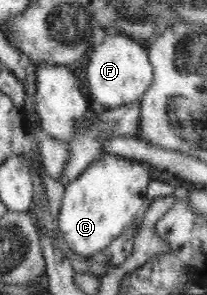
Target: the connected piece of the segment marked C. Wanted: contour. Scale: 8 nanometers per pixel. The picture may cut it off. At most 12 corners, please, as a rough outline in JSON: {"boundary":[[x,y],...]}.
{"boundary":[[105,153],[65,186],[58,227],[103,251],[146,211],[149,167]]}

